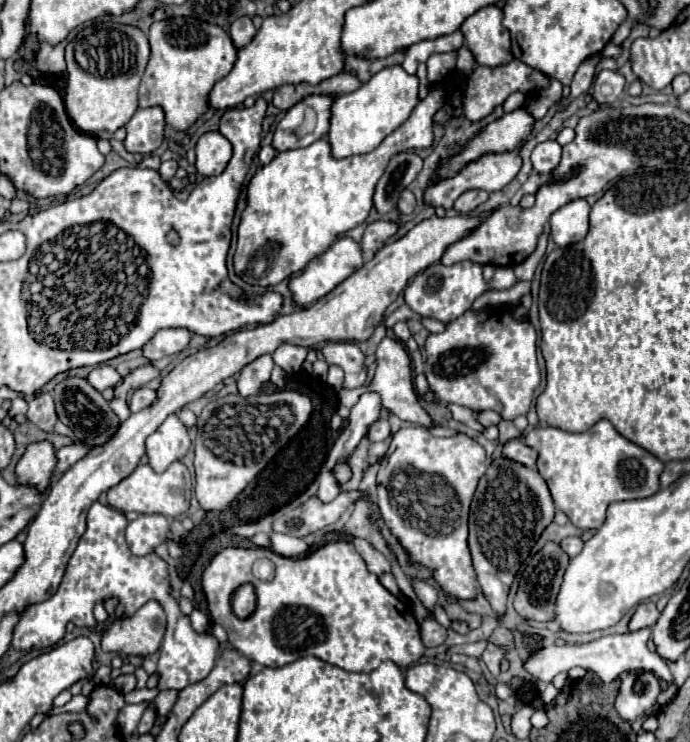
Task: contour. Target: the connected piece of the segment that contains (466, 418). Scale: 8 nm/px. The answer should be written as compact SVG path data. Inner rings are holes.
M447 404L447 408L451 410L453 420L457 420L457 422L465 422L465 424L469 424L471 428L481 430L481 426L477 426L477 422L473 420L473 412L471 412L471 410L463 410L461 406L455 406L455 404Z

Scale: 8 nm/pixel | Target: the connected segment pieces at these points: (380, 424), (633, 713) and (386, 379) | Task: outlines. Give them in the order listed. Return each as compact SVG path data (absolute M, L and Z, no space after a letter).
M377 420L371 428L369 428L369 440L371 442L381 442L391 434L391 424L385 424L385 420Z
M627 672L621 680L615 708L623 720L633 724L647 714L653 714L659 692L661 680L653 672Z
M383 338L383 340L379 342L375 354L377 354L377 370L375 370L373 380L371 380L367 386L357 389L348 390L342 388L338 392L340 404L352 408L364 392L371 390L371 392L375 392L375 394L381 396L383 406L385 406L391 414L399 416L399 418L405 420L405 422L413 422L413 424L419 424L419 426L431 430L435 424L433 424L433 420L429 418L429 414L427 414L427 412L421 408L421 404L419 404L417 392L415 392L413 380L411 380L411 360L409 360L409 354L407 354L403 342L391 340L391 338Z

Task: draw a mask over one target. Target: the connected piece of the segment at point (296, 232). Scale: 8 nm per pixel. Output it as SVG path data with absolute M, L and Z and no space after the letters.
M431 86L429 96L413 108L411 116L369 154L335 160L335 158L331 158L331 148L329 148L327 140L321 138L307 148L281 152L269 164L259 168L247 186L247 206L241 214L241 222L237 228L237 250L233 256L235 274L243 278L243 272L245 272L245 278L255 278L255 282L253 282L255 286L263 286L263 288L277 286L291 274L301 272L309 264L309 260L321 256L337 240L337 236L363 224L365 218L369 216L369 210L373 208L371 196L373 196L375 182L383 176L389 160L403 150L431 146L433 116L443 106L443 102L445 102L443 96L445 96L445 92L441 86Z

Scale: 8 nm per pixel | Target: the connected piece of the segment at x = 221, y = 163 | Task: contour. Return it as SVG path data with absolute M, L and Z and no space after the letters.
M207 132L197 140L195 154L197 172L201 176L217 176L225 170L231 158L231 144L219 132Z

